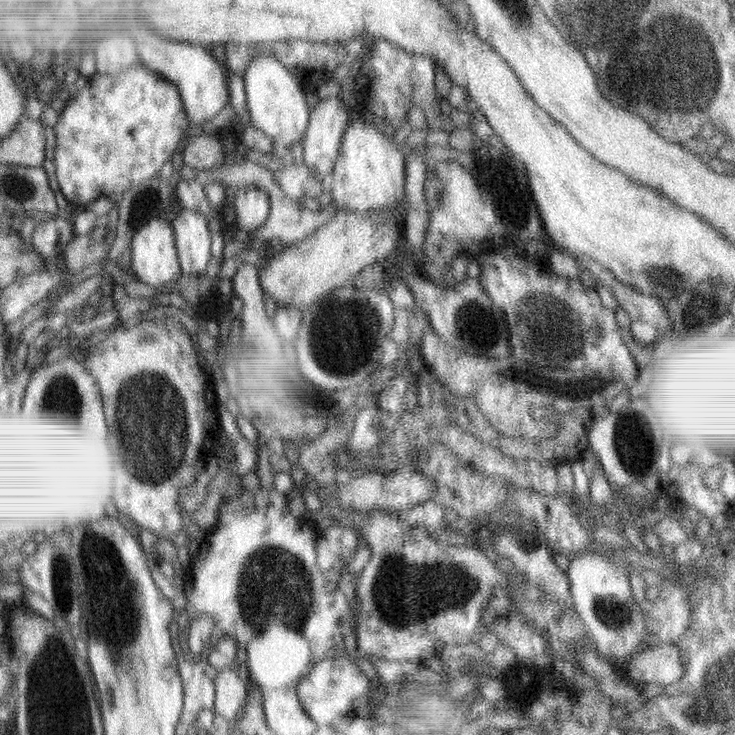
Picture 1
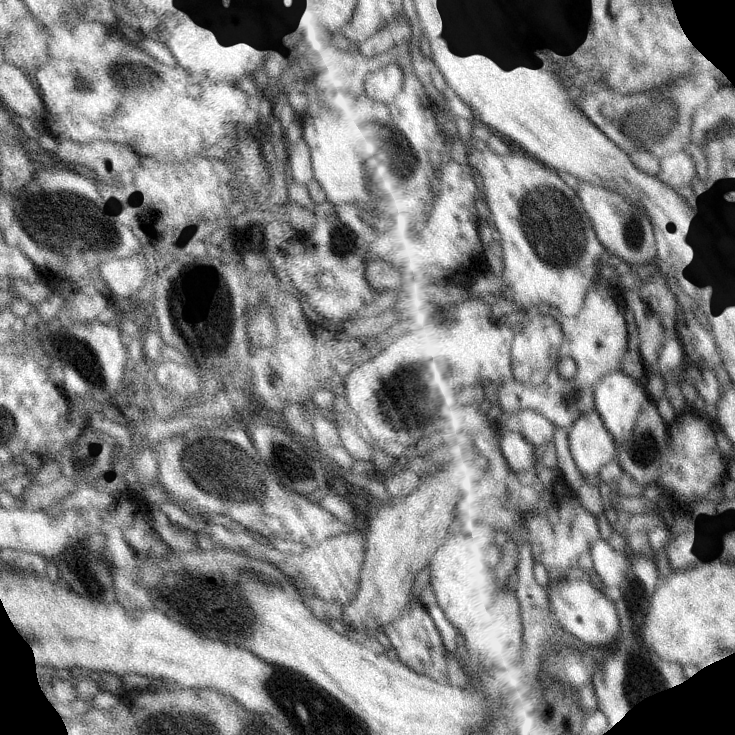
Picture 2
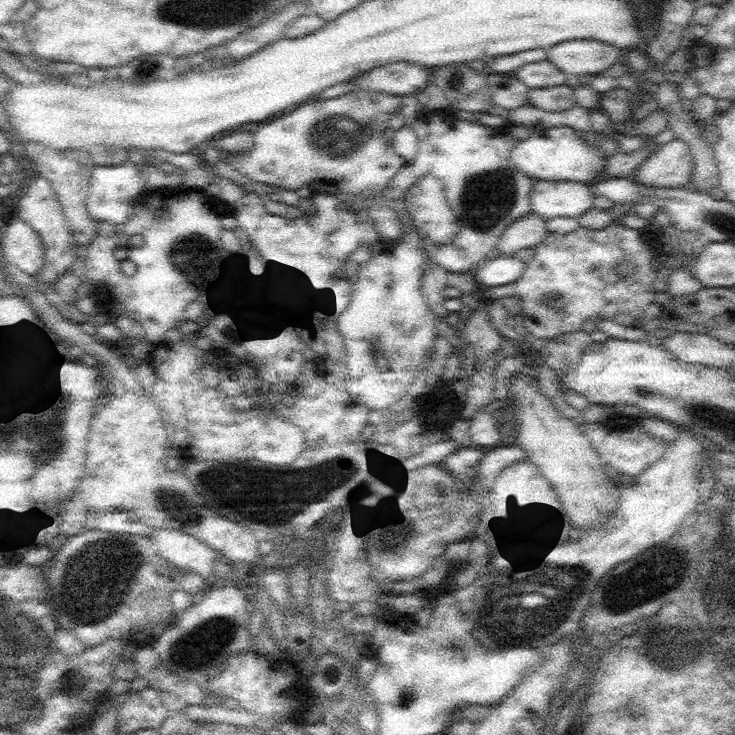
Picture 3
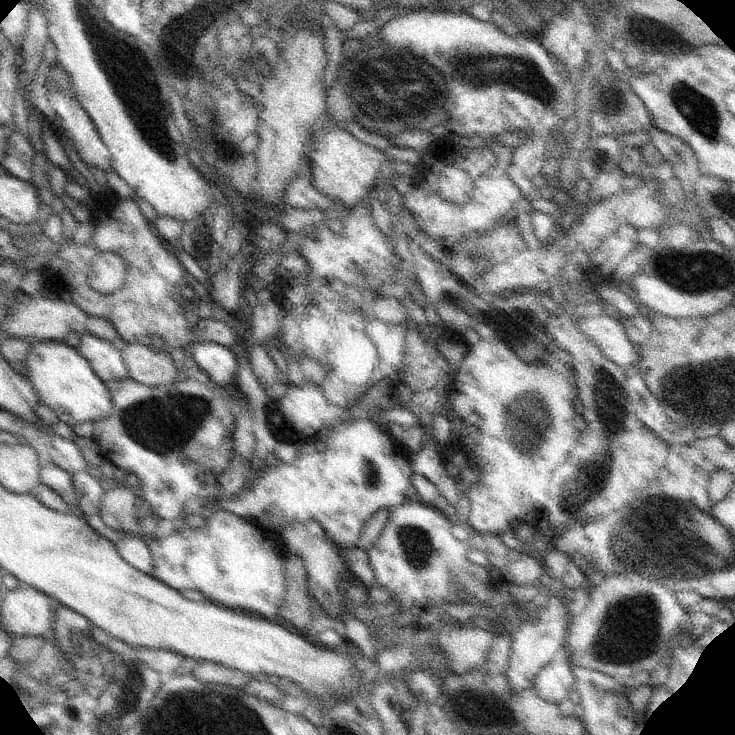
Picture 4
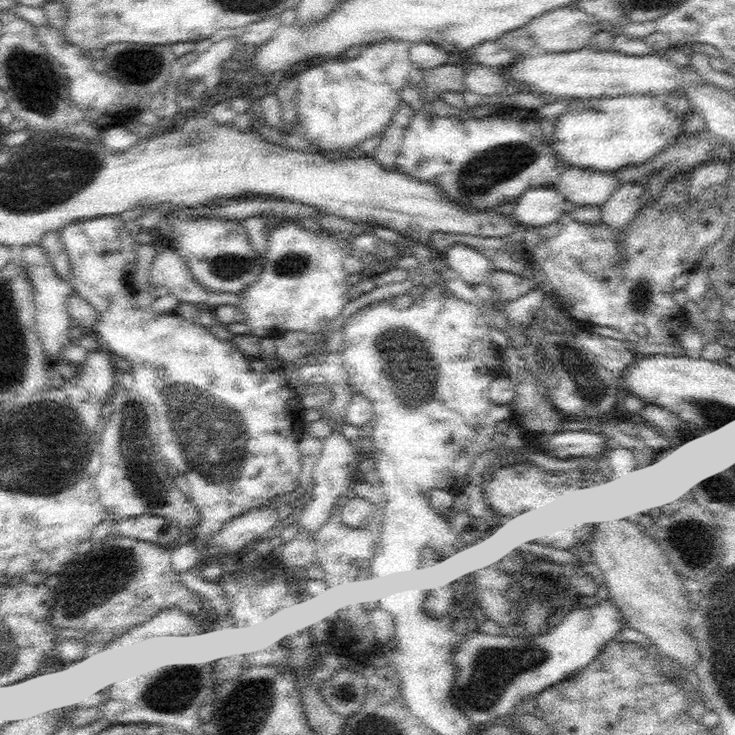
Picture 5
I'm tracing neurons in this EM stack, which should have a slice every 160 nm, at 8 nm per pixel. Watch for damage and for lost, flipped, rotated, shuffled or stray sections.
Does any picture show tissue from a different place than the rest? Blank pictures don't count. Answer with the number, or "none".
none

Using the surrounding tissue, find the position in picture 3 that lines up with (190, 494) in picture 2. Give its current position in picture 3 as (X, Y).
(403, 581)

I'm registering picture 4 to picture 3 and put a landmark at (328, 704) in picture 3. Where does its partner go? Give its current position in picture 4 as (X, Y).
(620, 141)

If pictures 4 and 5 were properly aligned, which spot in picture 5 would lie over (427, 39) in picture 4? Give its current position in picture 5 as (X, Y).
(550, 661)

